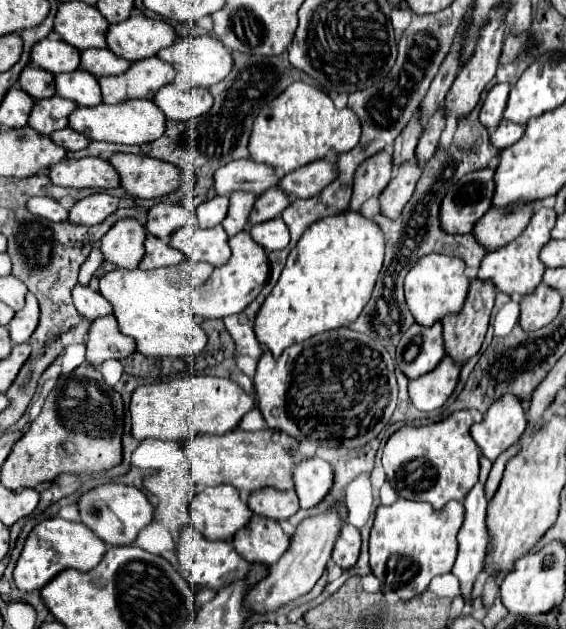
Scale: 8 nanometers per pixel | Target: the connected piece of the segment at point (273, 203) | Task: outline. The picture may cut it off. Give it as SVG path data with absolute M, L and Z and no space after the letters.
M276 187L274 189L268 189L268 193L262 193L256 199L254 209L252 209L252 217L248 219L248 227L278 217L288 207L288 203L290 203L290 197L286 193L282 193Z

